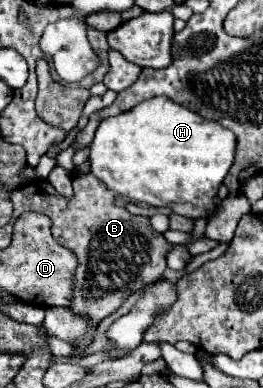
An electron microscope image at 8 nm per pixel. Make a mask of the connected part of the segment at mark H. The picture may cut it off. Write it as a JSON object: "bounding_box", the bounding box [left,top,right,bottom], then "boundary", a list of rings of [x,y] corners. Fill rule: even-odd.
{"bounding_box":[88,96,236,218],"boundary":[[[162,96],[146,100],[120,116],[104,118],[94,134],[88,162],[90,172],[112,192],[132,200],[144,200],[152,206],[168,206],[174,213],[188,218],[200,218],[216,208],[212,198],[232,166],[234,146],[236,138],[230,130]]]}

